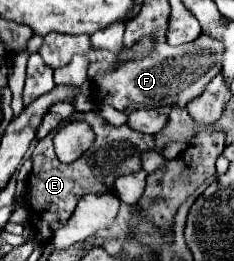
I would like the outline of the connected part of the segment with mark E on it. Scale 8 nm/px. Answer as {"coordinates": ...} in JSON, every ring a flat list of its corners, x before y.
{"coordinates":[[79,113,79,121,87,121,87,125,95,133,95,141,87,153,83,153,73,163,61,163,53,151,53,133,49,133,45,139,39,139,31,153,33,169,27,179,27,193,29,193,29,211,31,215,37,215,39,219,49,219,55,225,63,227,71,219,71,213,77,205,77,201,89,193,103,195,113,193,115,179,121,175,131,175,141,171,141,155,145,151,155,151,155,139,153,135,145,135,139,131,129,129,127,125,111,127,105,119,101,119,97,113]]}

